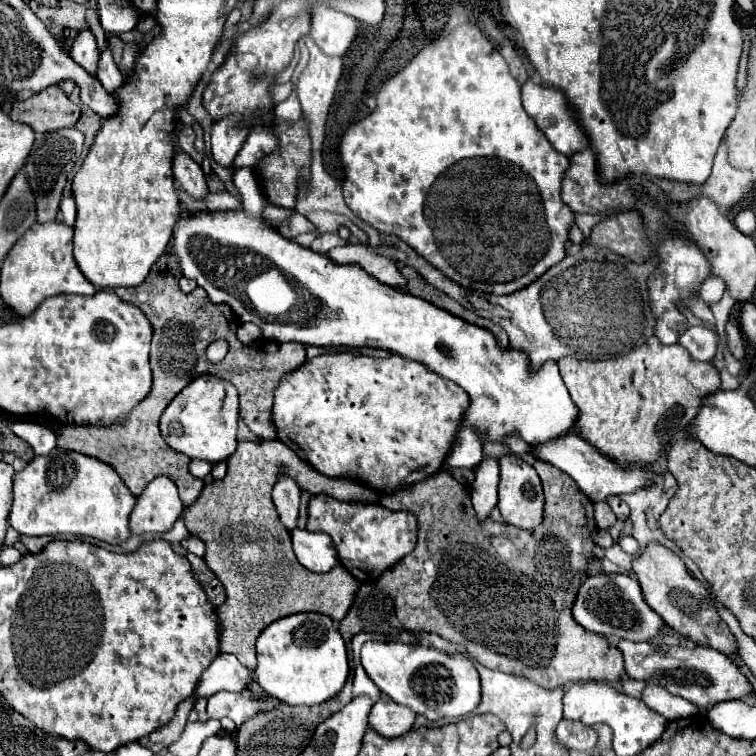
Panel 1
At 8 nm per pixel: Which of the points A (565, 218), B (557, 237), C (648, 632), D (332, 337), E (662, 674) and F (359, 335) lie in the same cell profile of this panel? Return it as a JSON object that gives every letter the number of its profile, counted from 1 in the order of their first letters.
{"A":1,"B":1,"C":2,"D":3,"E":4,"F":3}

